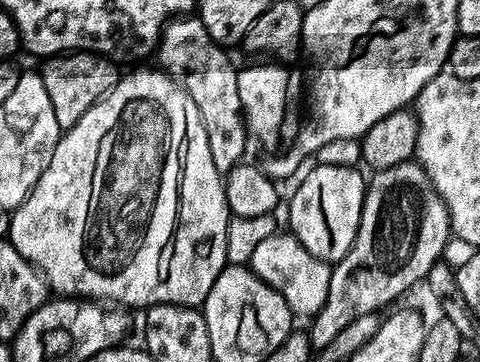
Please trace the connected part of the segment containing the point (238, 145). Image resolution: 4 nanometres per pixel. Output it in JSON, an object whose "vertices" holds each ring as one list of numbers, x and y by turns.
{"vertices":[[176,17,165,26,160,42,154,52,159,70,169,75,175,83,188,94,190,101,194,101,194,109,198,109,198,117,202,121,202,129,206,131,206,141,210,143,210,157,214,157,214,165,221,173,234,169,244,158,244,150,250,144,248,130,244,127,244,112,238,101,238,77,236,76,237,64,228,60,228,55,223,46,215,43,206,33,199,17]]}

